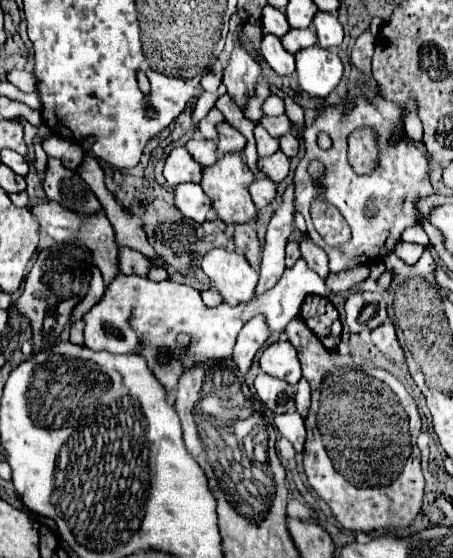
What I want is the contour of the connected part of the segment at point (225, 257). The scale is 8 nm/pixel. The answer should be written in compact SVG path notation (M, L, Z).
M225 247L211 249L205 253L201 269L217 285L225 303L239 305L255 297L259 275L241 253L227 251Z

